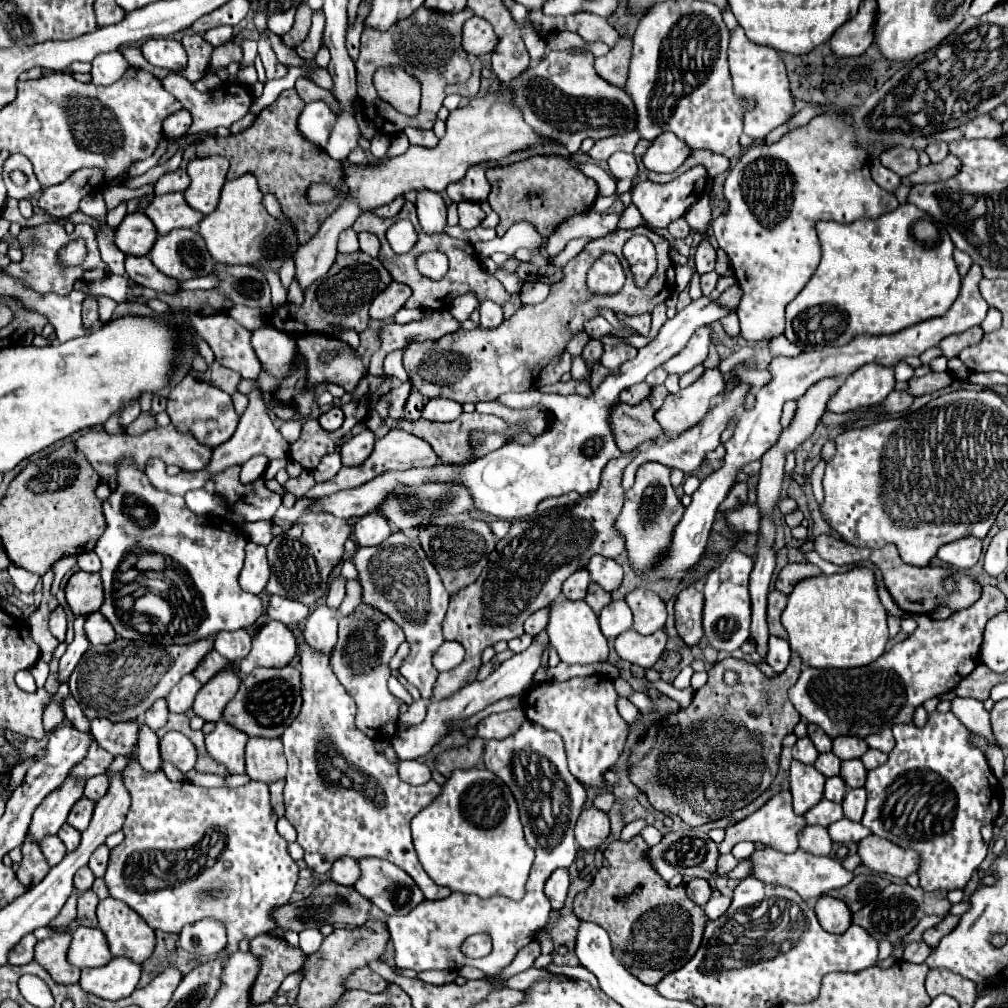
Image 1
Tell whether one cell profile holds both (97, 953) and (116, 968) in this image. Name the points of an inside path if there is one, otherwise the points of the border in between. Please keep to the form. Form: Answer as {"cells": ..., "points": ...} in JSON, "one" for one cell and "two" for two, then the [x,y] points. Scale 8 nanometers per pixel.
{"cells":"two","points":[[81,969],[105,966],[106,964],[108,964],[108,962],[110,962],[110,960],[112,960],[113,957]]}

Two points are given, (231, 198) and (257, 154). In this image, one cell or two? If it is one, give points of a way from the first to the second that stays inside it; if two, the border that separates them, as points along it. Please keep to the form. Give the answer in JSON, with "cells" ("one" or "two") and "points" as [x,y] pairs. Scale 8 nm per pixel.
{"cells":"two","points":[[227,181],[236,180],[236,178],[239,178],[240,176],[243,176],[247,173],[254,174],[254,176],[257,178],[260,190],[264,194]]}

